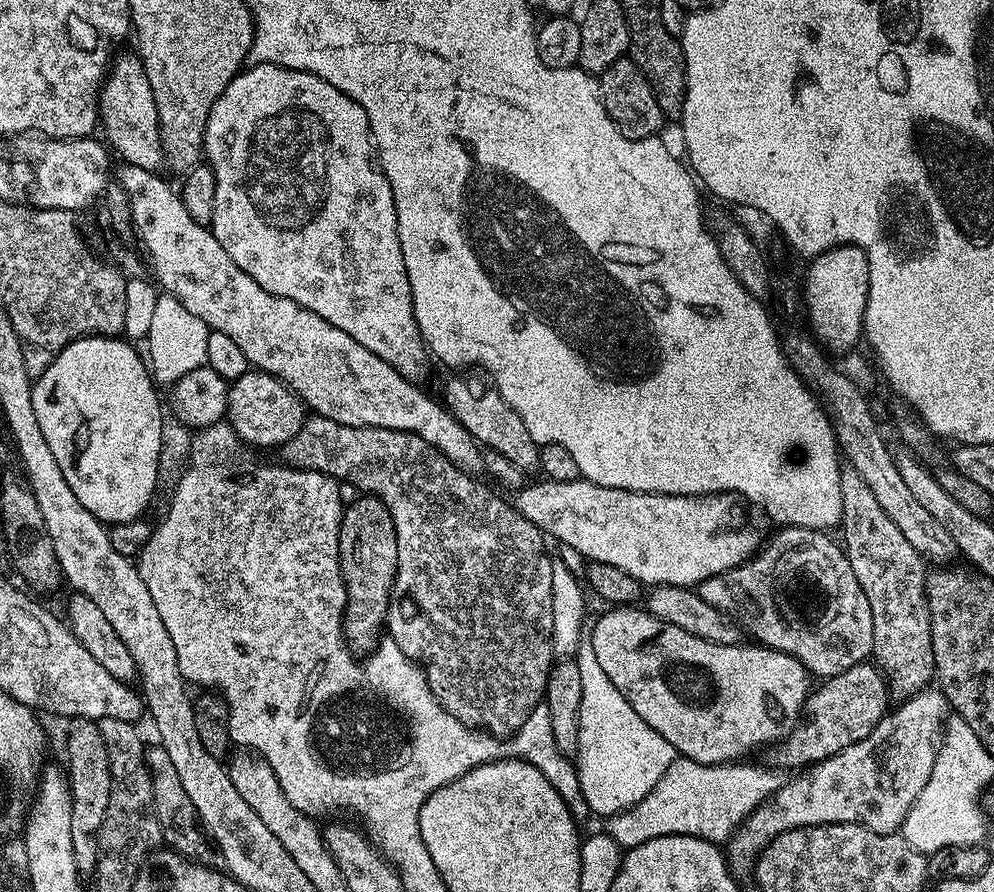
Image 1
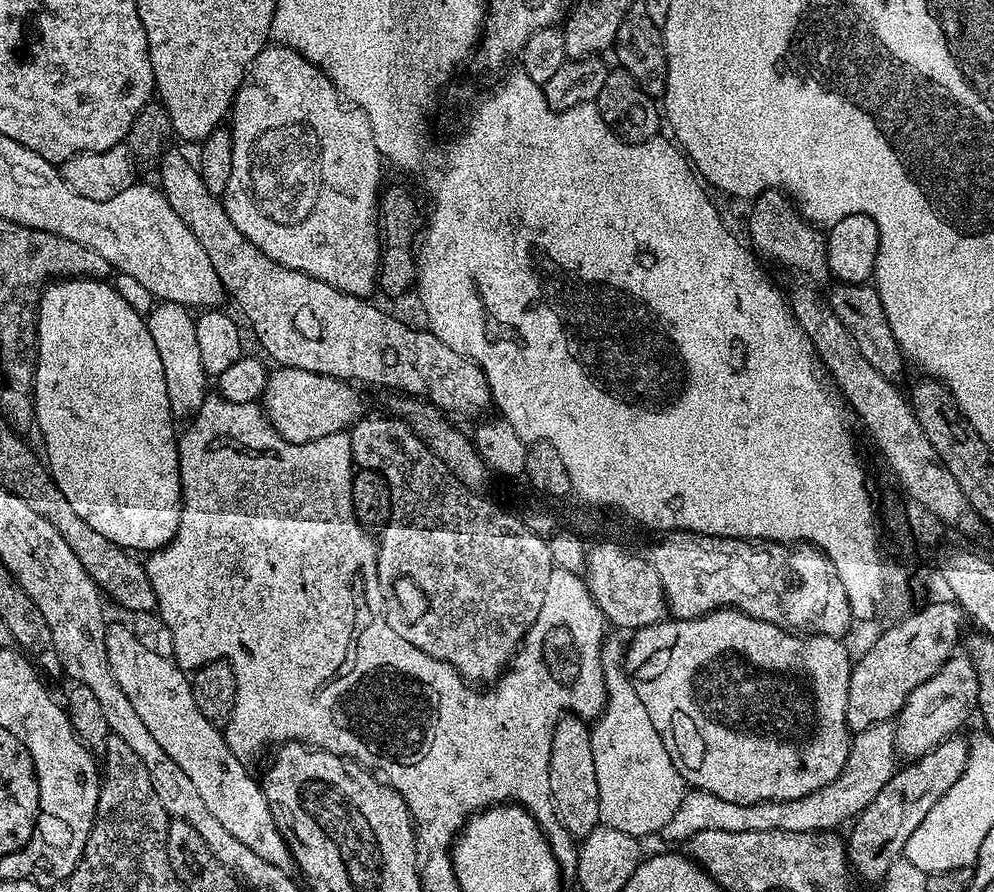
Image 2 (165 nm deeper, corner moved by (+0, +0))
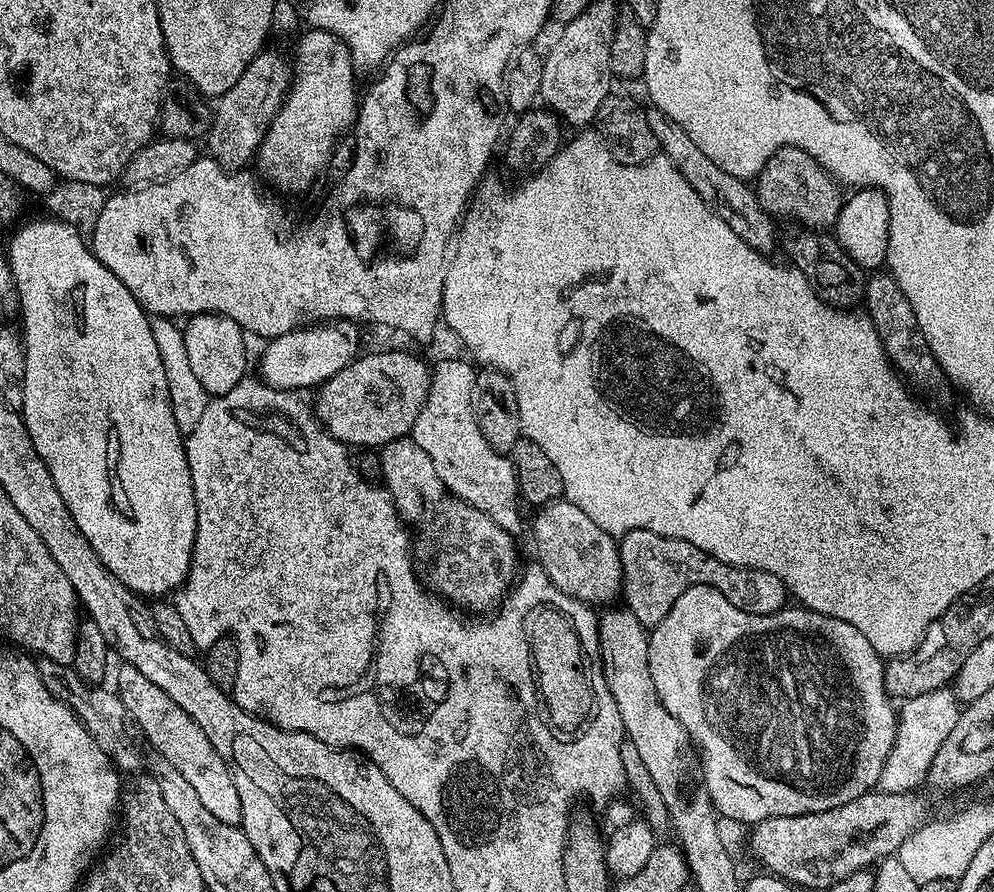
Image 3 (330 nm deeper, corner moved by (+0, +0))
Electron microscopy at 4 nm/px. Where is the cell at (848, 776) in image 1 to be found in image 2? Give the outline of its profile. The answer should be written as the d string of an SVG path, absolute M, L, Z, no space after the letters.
M953 655L938 670L938 674L934 674L934 678L926 678L926 682L922 682L922 686L918 686L918 690L914 690L914 694L910 694L910 698L906 698L906 702L902 706L899 716L894 720L894 748L901 757L915 758L926 755L930 750L938 747L943 740L947 740L949 736L955 736L961 731L960 727L968 720L968 715L973 715L974 709L977 707L976 694L978 692L978 684L976 682L976 671L974 671L972 662L965 655Z

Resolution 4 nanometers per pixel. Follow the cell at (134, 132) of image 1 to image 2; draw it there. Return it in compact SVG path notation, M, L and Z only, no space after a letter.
M165 151L159 157L159 168L158 187L163 192L166 202L170 202L170 210L174 210L174 214L178 214L182 222L186 222L186 230L190 230L198 246L206 250L227 299L233 300L240 307L240 312L248 319L257 342L264 347L263 355L269 361L277 360L275 363L281 368L310 370L323 376L332 376L335 380L355 382L357 385L377 384L380 388L409 392L412 395L409 397L419 398L449 417L480 416L487 408L493 407L492 387L484 377L484 371L474 361L458 354L458 350L450 350L450 346L446 346L442 338L423 327L407 328L390 313L368 304L372 302L367 299L346 294L318 278L310 278L304 272L290 270L266 258L240 233L234 222L230 222L223 203L214 194L210 194L210 190L206 190L199 167L192 165L191 168L182 153Z

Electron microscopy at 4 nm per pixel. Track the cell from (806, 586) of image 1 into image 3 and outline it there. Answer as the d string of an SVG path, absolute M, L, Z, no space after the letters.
M630 530L619 537L620 561L624 586L622 600L628 609L645 626L655 626L670 614L678 594L695 584L705 584L718 590L734 606L746 610L749 614L774 614L785 607L786 589L784 583L774 574L757 568L735 568L718 558L706 555L698 546L682 542L678 538L666 538L650 530Z

